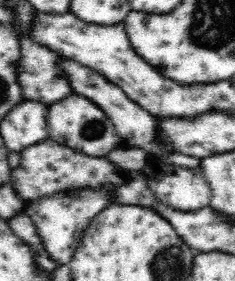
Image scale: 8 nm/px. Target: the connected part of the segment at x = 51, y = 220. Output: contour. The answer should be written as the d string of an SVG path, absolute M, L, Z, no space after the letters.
M94 188L80 190L78 193L66 193L66 195L54 195L42 198L24 206L23 212L32 218L36 226L36 232L40 236L40 244L44 245L44 250L48 252L50 259L56 265L70 263L84 231L92 223L92 219L110 205L110 194L108 191L94 191Z

